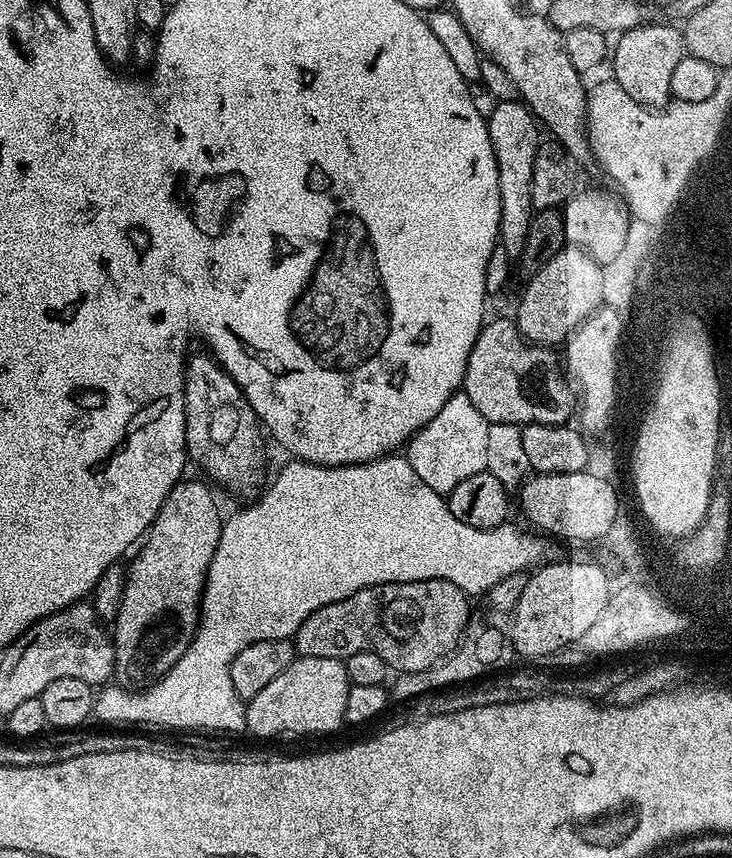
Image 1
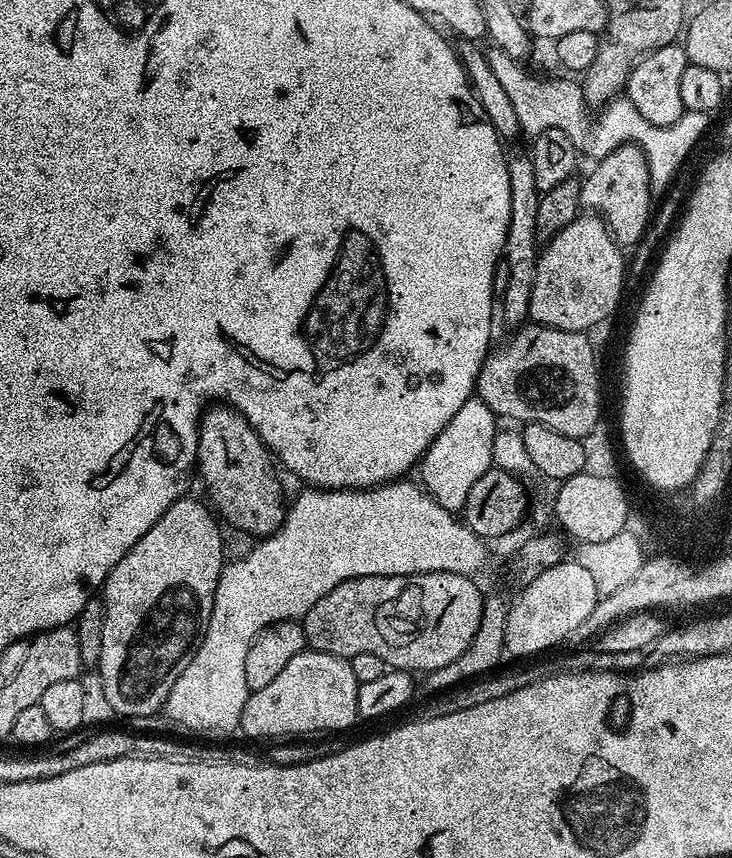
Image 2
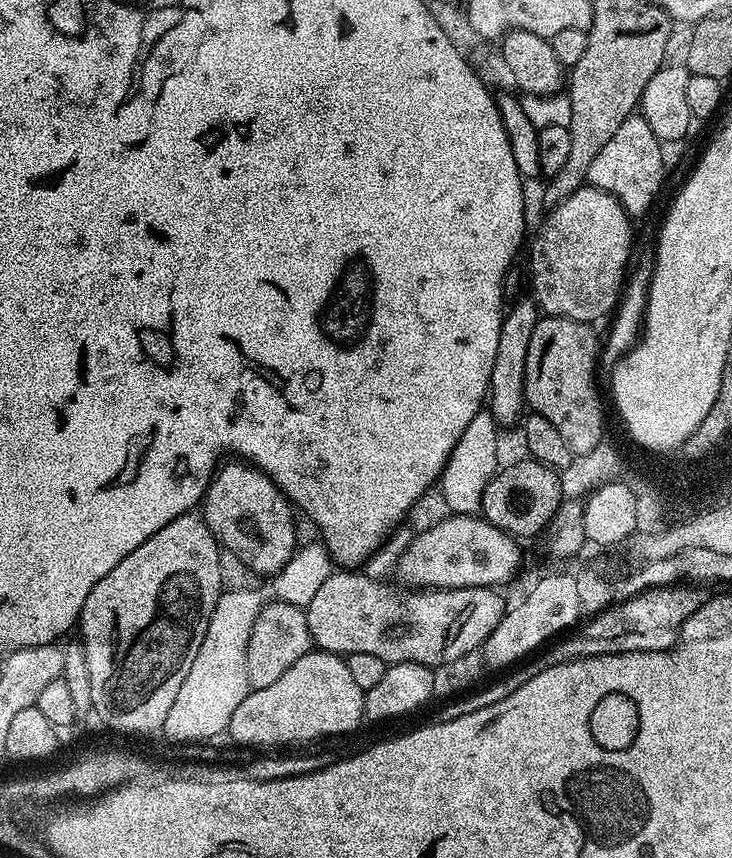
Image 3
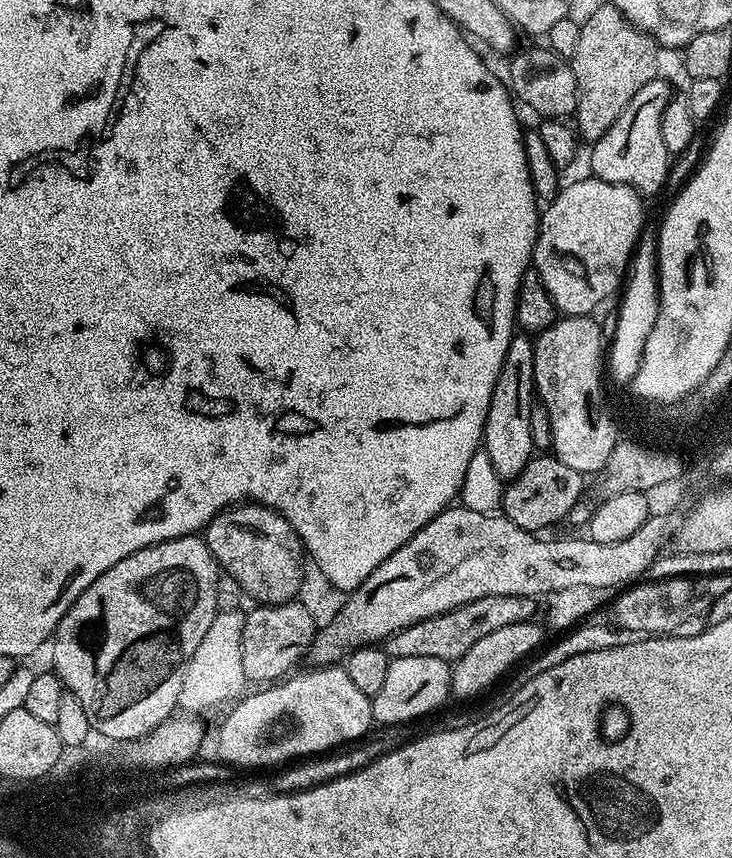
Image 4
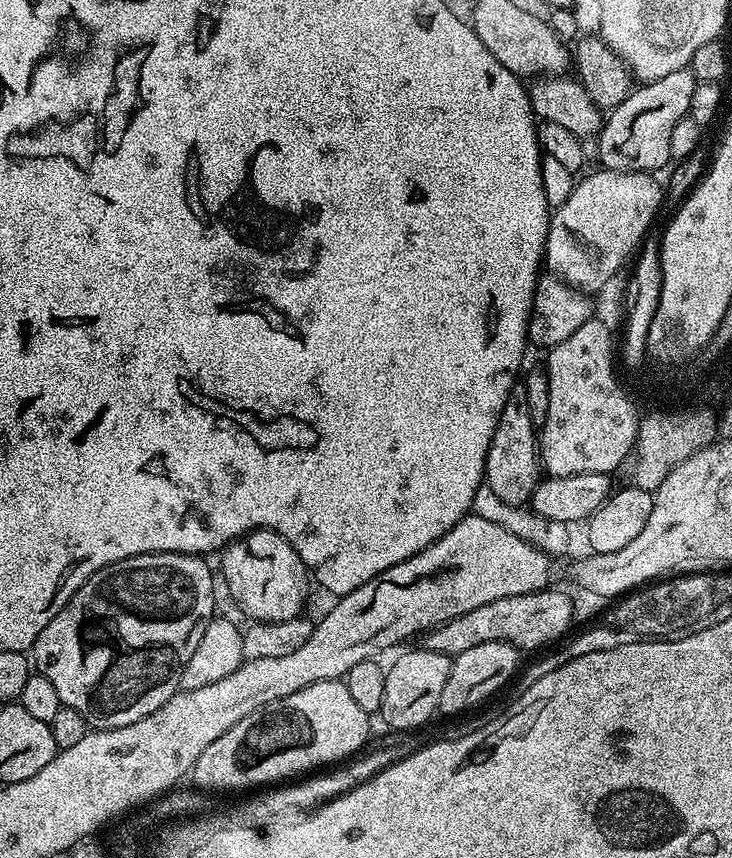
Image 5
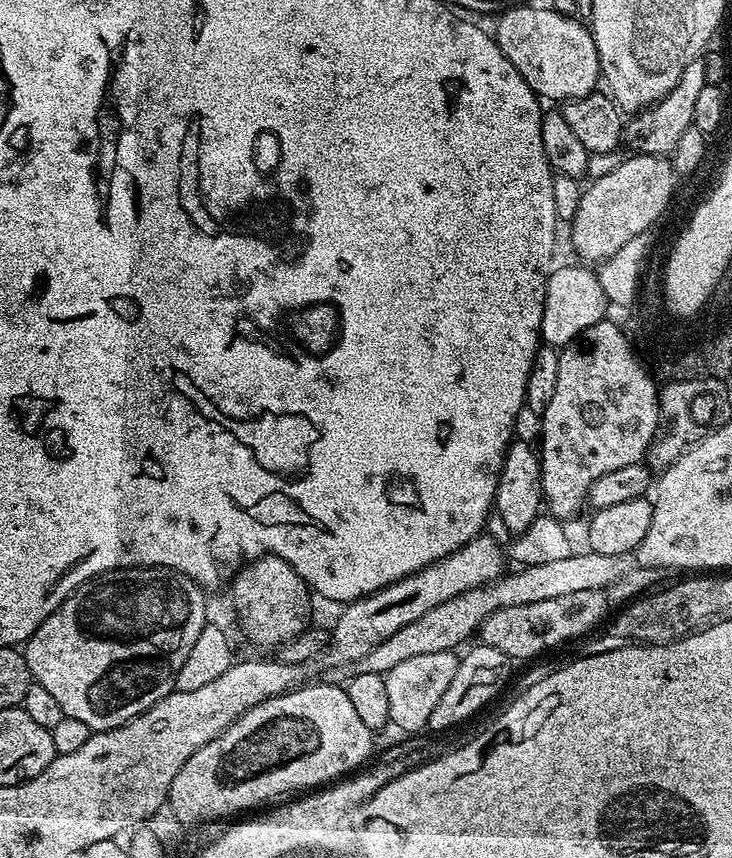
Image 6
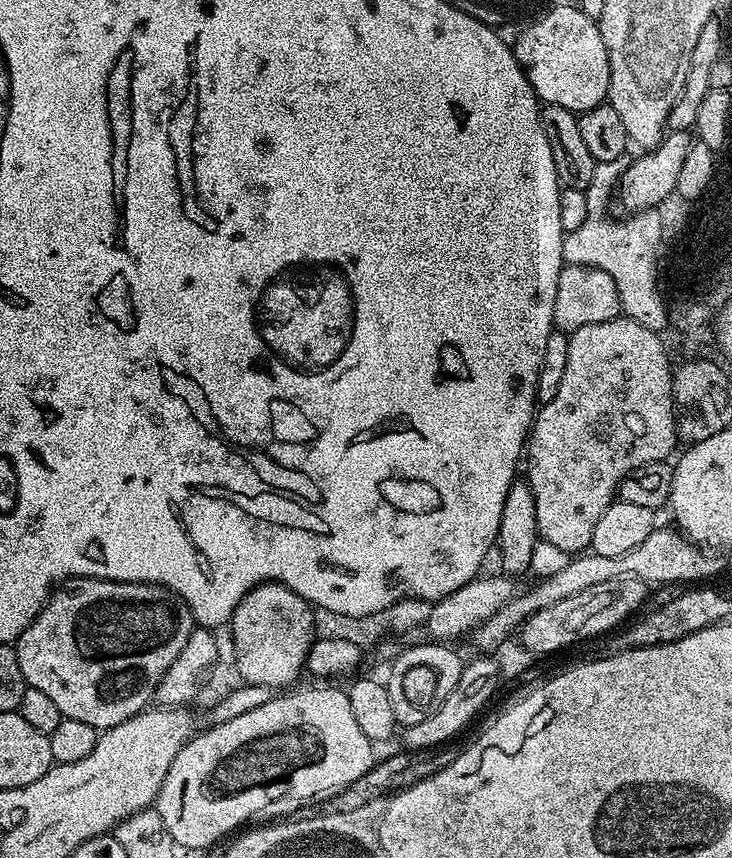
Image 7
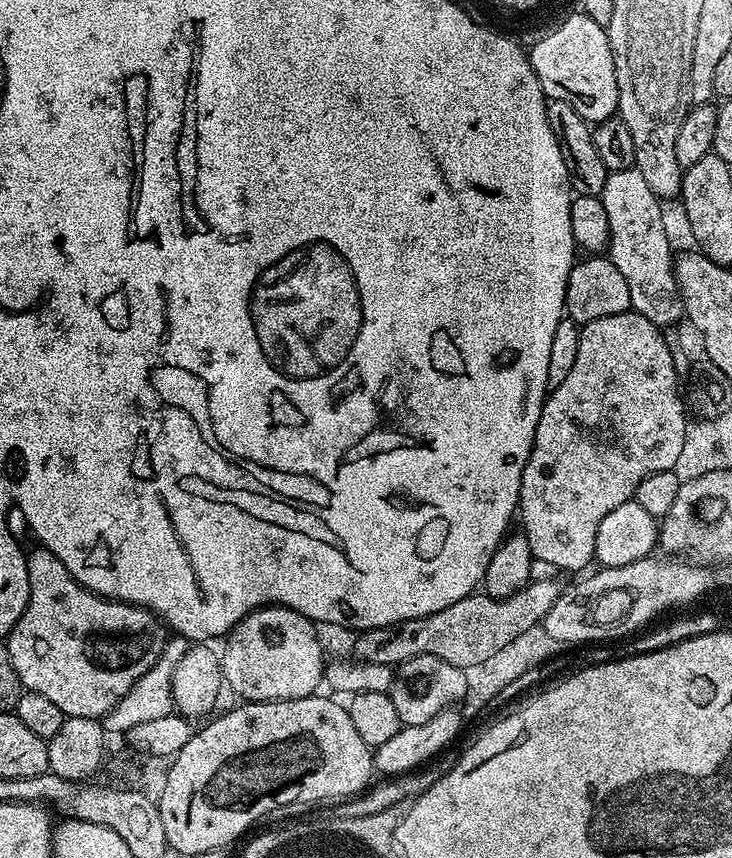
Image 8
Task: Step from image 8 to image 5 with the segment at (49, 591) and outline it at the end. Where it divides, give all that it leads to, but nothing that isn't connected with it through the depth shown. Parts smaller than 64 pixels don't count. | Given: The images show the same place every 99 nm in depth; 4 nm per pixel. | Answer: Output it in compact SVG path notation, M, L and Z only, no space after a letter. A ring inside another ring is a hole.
M181 552L138 554L98 570L68 599L66 606L62 606L62 610L58 610L58 614L54 614L54 618L50 618L50 622L42 630L42 634L38 634L35 644L30 649L30 656L35 667L36 664L40 667L37 668L39 675L50 678L63 707L82 714L84 721L93 729L103 730L130 726L134 722L154 714L154 710L158 710L170 697L176 695L180 688L180 675L186 662L190 662L190 654L194 654L194 649L198 646L202 634L206 634L206 626L210 626L210 622L217 615L216 584L212 581L212 572L208 569L206 561L204 556L191 556Z

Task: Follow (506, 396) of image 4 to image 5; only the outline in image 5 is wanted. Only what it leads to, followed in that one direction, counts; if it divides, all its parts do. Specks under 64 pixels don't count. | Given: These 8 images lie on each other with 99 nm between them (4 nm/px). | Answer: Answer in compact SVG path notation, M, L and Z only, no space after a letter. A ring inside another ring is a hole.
M513 391L498 418L492 445L486 454L484 474L486 486L494 490L494 494L498 494L498 498L502 498L502 502L510 506L527 505L531 501L536 485L542 479L538 428L530 418L530 406L526 406L523 391Z

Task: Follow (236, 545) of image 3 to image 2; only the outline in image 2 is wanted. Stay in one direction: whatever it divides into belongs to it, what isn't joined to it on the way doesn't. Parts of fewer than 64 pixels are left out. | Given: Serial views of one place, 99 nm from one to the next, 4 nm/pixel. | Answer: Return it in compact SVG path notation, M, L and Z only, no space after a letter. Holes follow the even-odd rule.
M223 402L205 407L198 427L198 476L200 472L204 488L208 491L207 499L219 519L225 525L233 524L240 532L253 532L256 538L271 536L284 523L286 499L280 489L280 480L272 469L273 457L256 429L246 422L237 408Z

